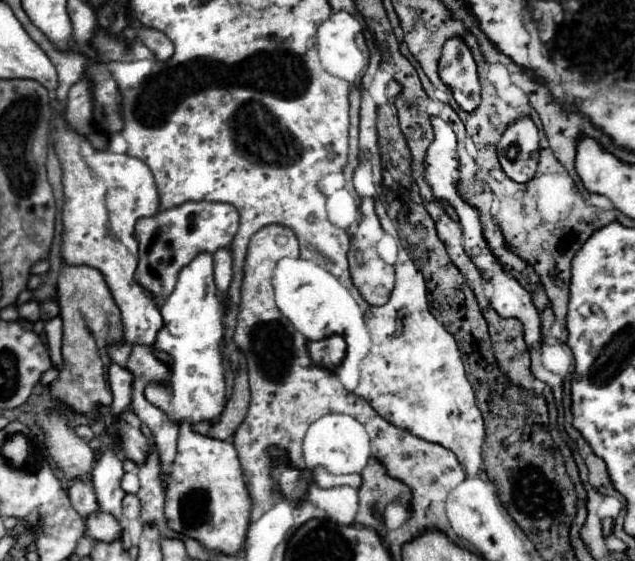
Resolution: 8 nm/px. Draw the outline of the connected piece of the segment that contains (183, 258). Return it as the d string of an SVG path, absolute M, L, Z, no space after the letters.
M185 202L165 212L157 212L151 218L137 222L139 238L139 266L135 278L147 288L161 306L171 294L177 272L187 266L199 252L215 252L231 244L239 228L239 212L225 202Z

